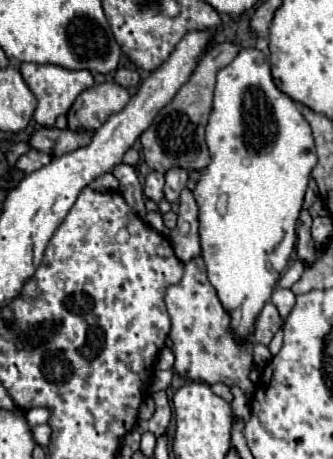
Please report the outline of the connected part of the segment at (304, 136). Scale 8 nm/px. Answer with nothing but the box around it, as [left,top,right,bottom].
[192,48,316,338]

